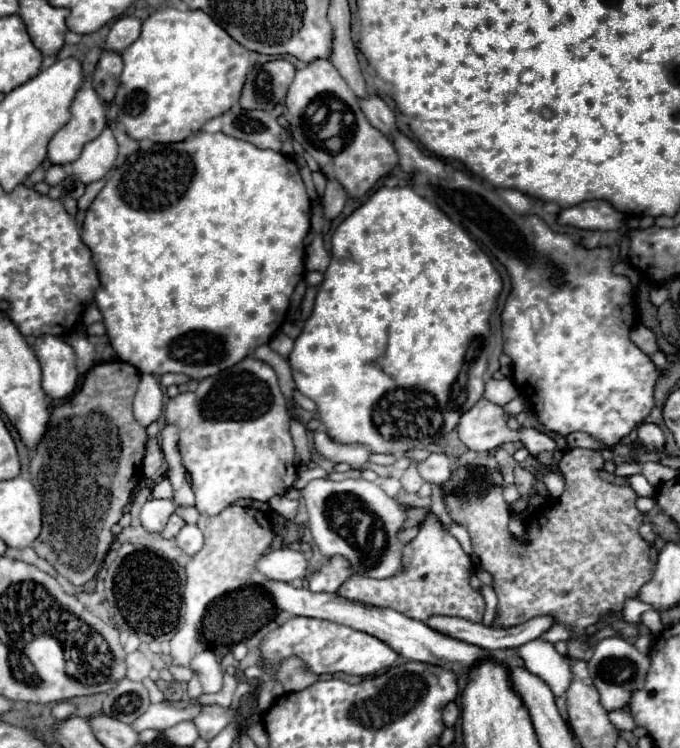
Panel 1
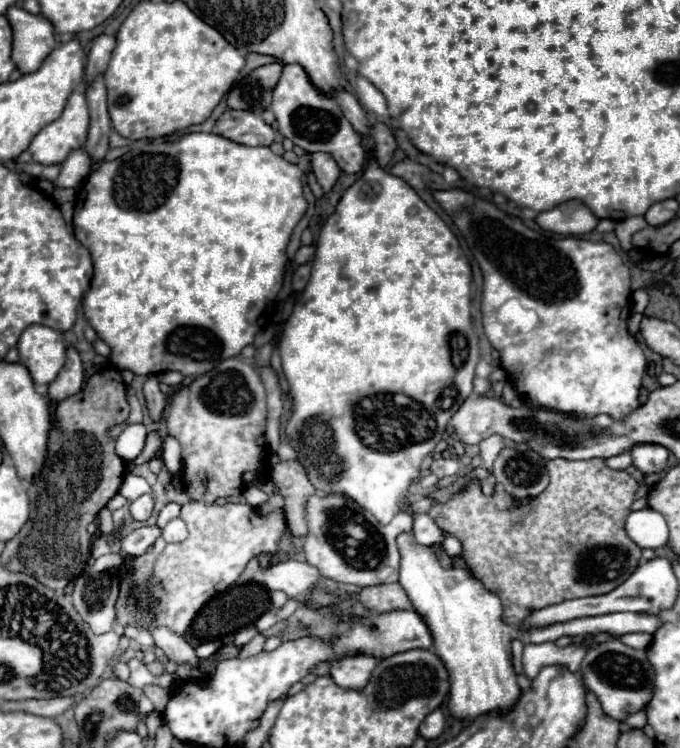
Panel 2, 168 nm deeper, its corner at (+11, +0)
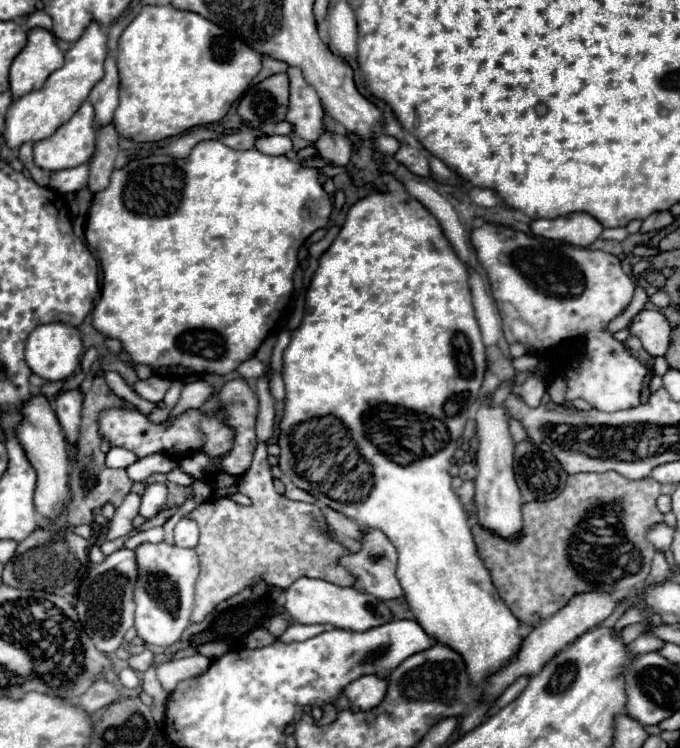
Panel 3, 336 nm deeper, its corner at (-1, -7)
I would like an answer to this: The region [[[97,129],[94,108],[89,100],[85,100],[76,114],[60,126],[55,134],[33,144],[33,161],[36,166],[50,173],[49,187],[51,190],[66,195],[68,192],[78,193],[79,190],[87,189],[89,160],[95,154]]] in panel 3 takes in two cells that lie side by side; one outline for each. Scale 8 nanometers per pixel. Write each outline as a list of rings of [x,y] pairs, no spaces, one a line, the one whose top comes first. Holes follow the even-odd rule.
[[[85,100],[76,114],[69,118],[68,122],[60,126],[50,138],[40,140],[33,144],[33,161],[36,166],[48,173],[68,168],[76,168],[82,164],[89,163],[95,154],[95,143],[97,143],[97,124],[95,111],[89,100]]]
[[[89,163],[57,170],[49,175],[49,187],[59,194],[78,193],[79,190],[87,189],[87,180],[89,179]]]

